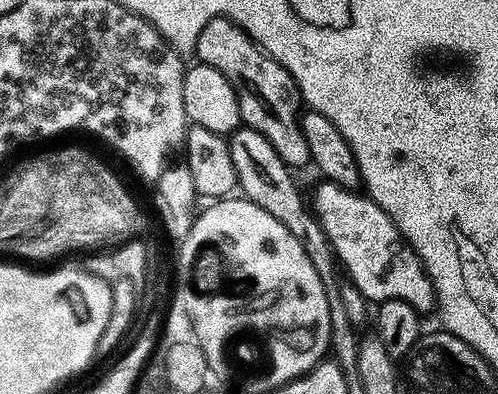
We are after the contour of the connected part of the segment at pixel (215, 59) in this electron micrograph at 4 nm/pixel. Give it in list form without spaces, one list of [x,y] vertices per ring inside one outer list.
[[[226,17],[214,19],[206,31],[202,31],[202,39],[198,39],[194,57],[199,64],[214,67],[226,75],[240,100],[241,122],[264,135],[289,169],[299,171],[313,164],[312,144],[300,126],[302,100],[298,86],[286,67],[268,56],[245,29]]]

